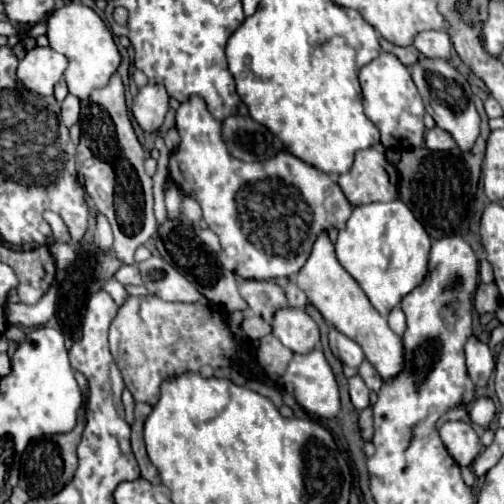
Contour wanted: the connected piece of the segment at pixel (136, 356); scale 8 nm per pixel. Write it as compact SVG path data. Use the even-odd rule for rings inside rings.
M128 296L110 324L110 352L122 372L126 388L136 402L156 404L160 382L182 372L198 372L200 366L232 366L234 360L248 362L248 352L240 350L228 328L226 314L204 302L166 302L158 296Z

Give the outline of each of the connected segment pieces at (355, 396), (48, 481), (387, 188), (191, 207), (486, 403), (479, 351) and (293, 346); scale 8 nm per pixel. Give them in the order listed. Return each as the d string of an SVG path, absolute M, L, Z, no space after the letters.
M356 374L356 376L348 378L348 388L350 388L350 398L352 398L352 404L356 406L356 410L358 412L364 410L368 406L368 394L370 394L364 380Z
M80 416L78 424L74 426L72 432L66 434L50 434L32 440L24 454L22 454L22 468L20 468L20 488L28 492L30 498L50 498L56 492L60 492L74 476L78 468L78 458L76 458L76 448L80 444L80 436L84 430L84 418Z
M376 148L356 152L348 172L338 176L338 184L352 206L394 200L398 194L398 170Z
M184 196L184 198L182 198L182 214L184 214L188 220L192 220L194 224L198 224L203 217L198 202L192 200L190 196Z
M476 398L476 400L470 404L468 410L470 410L470 412L468 412L468 414L470 414L470 420L476 422L476 424L480 424L480 426L484 426L484 428L490 426L490 420L494 418L494 412L496 412L494 402L492 402L490 398Z
M470 336L466 342L466 366L476 386L486 386L488 378L494 372L494 356L490 348L476 336Z
M284 306L270 322L272 334L292 352L310 352L320 344L320 332L316 322L302 310L294 306Z

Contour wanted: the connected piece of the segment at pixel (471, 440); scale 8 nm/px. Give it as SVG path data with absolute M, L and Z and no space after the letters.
M464 420L444 422L440 426L438 434L440 434L440 440L446 446L448 454L460 466L468 466L480 454L480 438L474 432L474 428Z

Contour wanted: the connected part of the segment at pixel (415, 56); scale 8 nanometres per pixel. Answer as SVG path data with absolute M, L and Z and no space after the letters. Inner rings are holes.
M380 38L380 46L382 46L384 52L390 52L390 54L398 56L400 62L406 64L406 66L412 66L412 64L416 64L416 60L420 60L420 54L414 46L396 46L396 44L392 44L384 38Z

